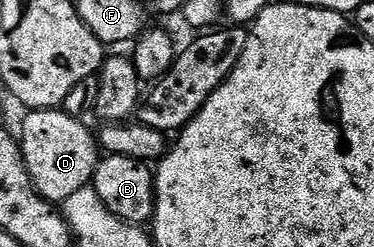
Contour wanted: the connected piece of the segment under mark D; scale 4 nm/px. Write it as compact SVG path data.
M30 110L25 115L20 147L30 177L34 180L34 189L51 202L72 198L76 190L87 187L93 181L100 159L95 133L90 133L79 117L69 116L61 110Z

